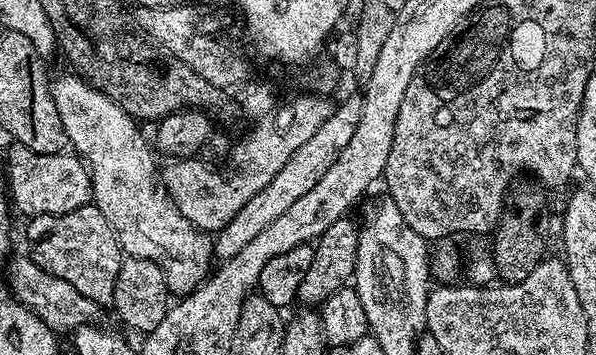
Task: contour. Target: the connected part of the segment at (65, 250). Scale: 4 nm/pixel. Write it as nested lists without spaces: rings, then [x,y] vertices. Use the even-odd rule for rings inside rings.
[[[90,204],[66,214],[38,214],[30,217],[28,222],[25,242],[29,245],[29,258],[47,273],[67,280],[88,300],[93,300],[102,308],[112,307],[123,251],[111,224],[107,224],[107,216]]]

